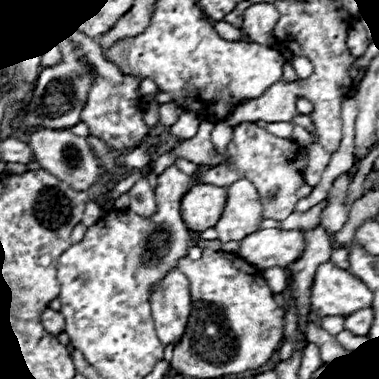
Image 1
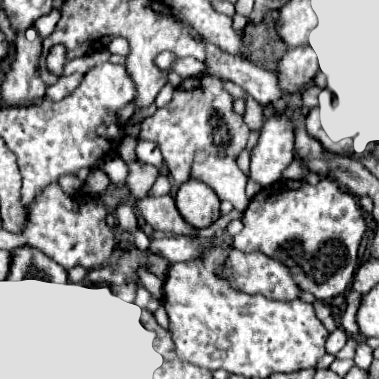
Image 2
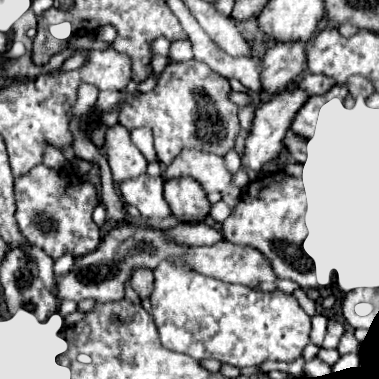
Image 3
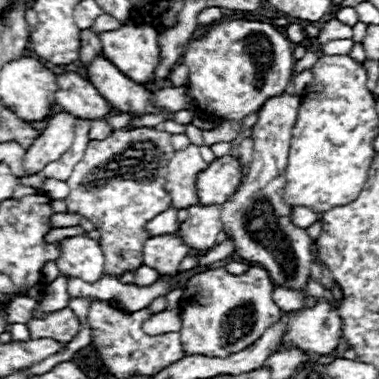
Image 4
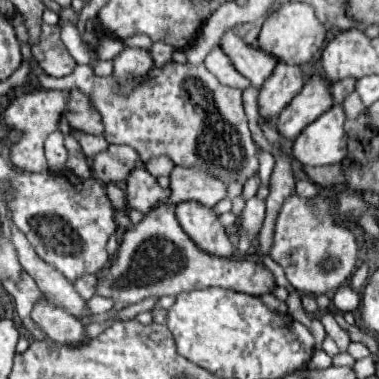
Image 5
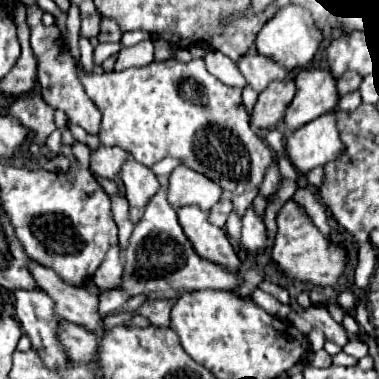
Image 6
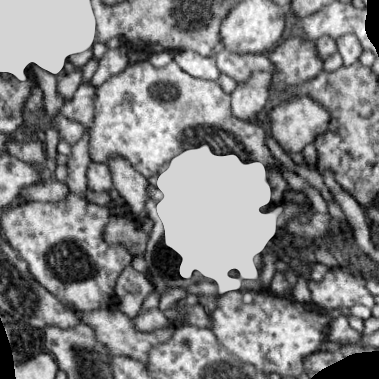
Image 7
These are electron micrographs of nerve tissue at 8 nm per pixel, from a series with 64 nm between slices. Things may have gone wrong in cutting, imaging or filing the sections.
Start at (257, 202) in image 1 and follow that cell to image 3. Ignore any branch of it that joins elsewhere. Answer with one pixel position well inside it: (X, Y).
(210, 170)

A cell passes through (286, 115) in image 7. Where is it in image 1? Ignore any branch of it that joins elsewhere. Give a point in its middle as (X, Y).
(336, 293)

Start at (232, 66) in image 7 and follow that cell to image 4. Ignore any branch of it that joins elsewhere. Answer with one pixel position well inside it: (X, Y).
(50, 145)

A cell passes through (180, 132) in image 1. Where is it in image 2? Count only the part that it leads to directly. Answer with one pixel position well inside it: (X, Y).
(116, 168)

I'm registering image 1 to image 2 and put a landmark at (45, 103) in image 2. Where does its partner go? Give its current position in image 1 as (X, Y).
(216, 25)

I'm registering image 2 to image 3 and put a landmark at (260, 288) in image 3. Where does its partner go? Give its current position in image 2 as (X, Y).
(273, 299)

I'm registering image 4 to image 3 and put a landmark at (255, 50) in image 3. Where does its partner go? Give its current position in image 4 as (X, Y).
(59, 118)

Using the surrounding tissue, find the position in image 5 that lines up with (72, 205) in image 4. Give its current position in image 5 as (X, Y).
(177, 72)

